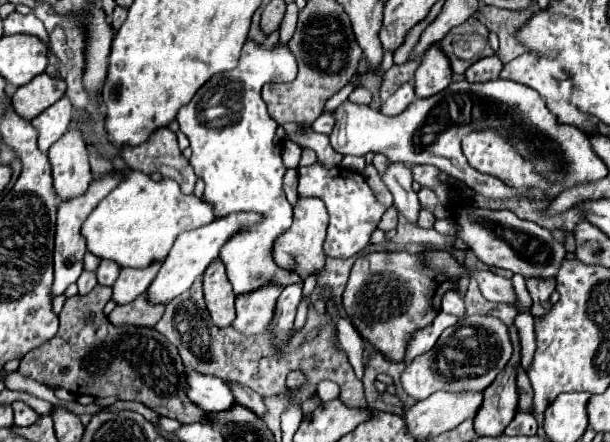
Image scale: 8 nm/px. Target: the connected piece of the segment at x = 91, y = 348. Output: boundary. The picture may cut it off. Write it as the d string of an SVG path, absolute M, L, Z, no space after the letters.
M96 286L86 296L68 298L60 312L60 328L56 336L30 350L20 360L18 372L48 388L66 388L74 396L114 396L118 400L142 402L154 412L166 418L176 418L182 424L208 422L206 412L186 396L184 364L174 344L152 328L114 328L102 314L108 300L110 288L102 286Z

